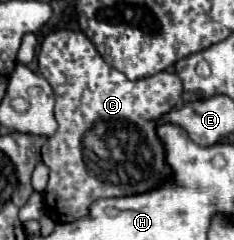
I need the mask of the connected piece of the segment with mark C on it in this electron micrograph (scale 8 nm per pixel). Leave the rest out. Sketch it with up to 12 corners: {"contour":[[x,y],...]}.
{"contour":[[83,32],[43,38],[53,222],[169,178],[155,128],[181,100],[131,82]]}

